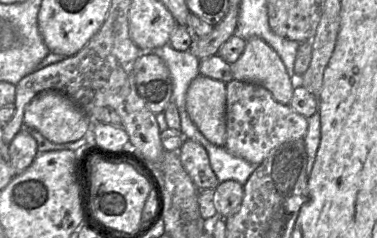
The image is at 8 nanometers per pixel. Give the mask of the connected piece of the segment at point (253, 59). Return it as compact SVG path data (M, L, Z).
M248 39L241 57L230 65L233 80L260 85L266 88L277 102L290 104L296 83L288 75L277 52L263 39Z

